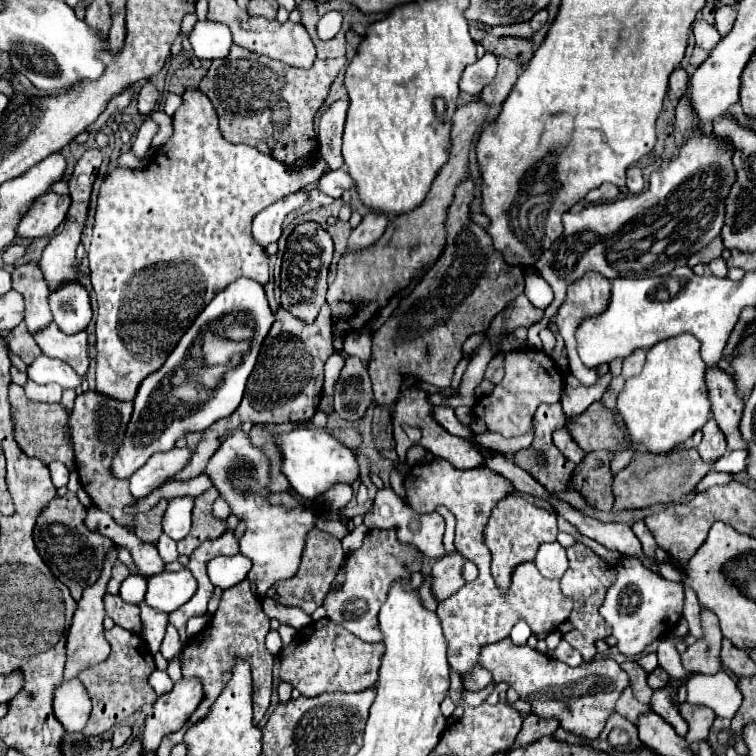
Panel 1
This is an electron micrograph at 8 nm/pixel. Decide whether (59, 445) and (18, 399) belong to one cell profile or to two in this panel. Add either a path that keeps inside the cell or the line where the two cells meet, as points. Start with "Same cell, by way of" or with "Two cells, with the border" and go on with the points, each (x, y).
Same cell, by way of (33, 429)

